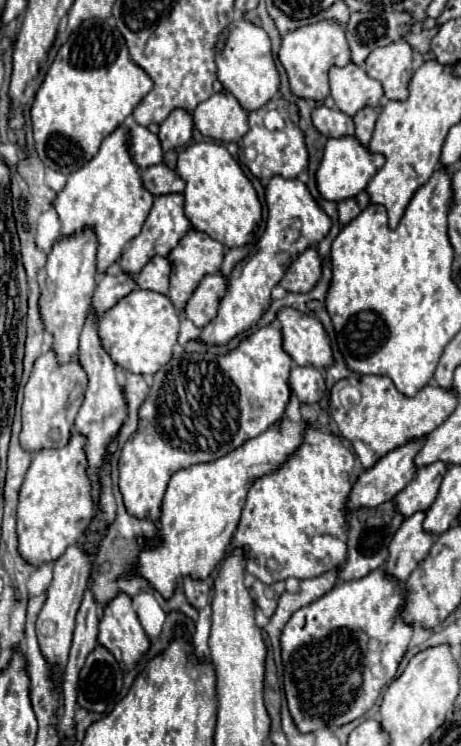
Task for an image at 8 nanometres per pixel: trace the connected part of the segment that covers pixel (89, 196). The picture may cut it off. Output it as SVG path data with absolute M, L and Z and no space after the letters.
M118 126L104 138L98 154L80 170L68 176L64 190L56 196L54 208L62 222L62 236L92 226L98 236L98 272L104 274L124 252L124 246L140 234L140 228L152 208L154 196L144 188L140 168L130 154L128 128Z

